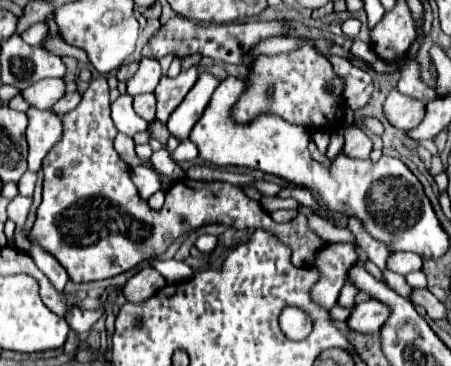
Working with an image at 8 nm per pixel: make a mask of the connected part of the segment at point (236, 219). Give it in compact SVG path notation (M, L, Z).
M99 77L89 83L81 103L63 115L63 139L43 159L43 175L45 175L43 203L37 209L37 219L29 237L33 243L39 243L59 259L59 263L67 269L69 277L75 283L99 281L125 273L145 259L159 257L167 249L167 243L171 245L177 239L177 235L183 235L207 223L225 223L235 229L271 229L285 245L291 247L291 262L301 264L301 268L313 262L319 249L323 249L323 245L329 245L309 227L309 219L305 213L299 213L295 219L287 223L275 223L271 215L263 211L255 199L249 199L237 185L229 185L223 181L191 181L191 179L177 181L167 191L165 205L159 211L153 211L147 205L147 201L139 197L129 175L129 165L121 161L121 157L113 149L115 135L117 131L109 115L109 85L105 77Z

